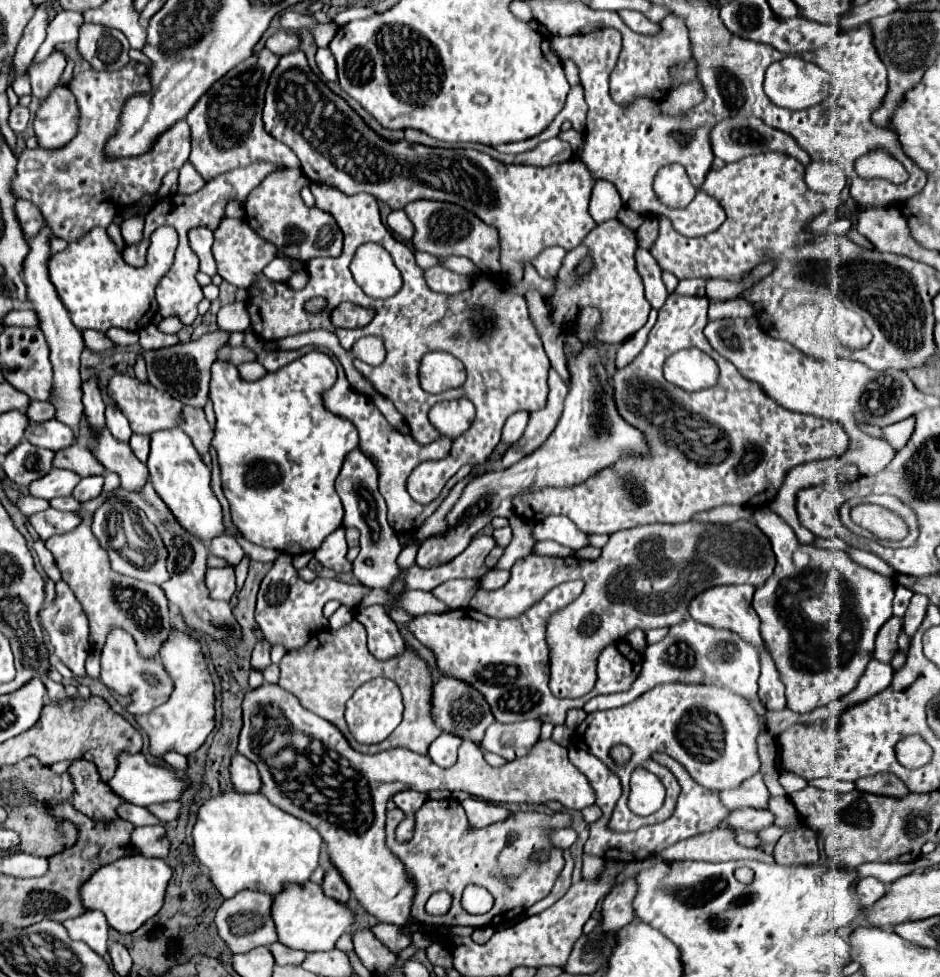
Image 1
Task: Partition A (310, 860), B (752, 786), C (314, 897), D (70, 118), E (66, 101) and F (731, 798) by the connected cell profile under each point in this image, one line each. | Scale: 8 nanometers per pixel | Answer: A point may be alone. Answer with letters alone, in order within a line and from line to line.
A
B F
C
D E

